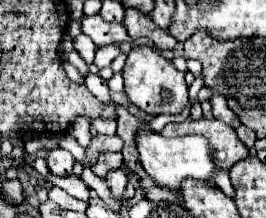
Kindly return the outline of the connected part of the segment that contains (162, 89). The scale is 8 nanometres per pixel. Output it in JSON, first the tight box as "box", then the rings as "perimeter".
{"box":[123,47,189,115],"perimeter":[[[149,47],[131,49],[131,53],[127,55],[127,63],[123,67],[123,79],[125,79],[125,93],[129,101],[149,115],[161,115],[161,113],[177,115],[185,109],[189,101],[183,73],[177,71],[169,59],[161,57]]]}

